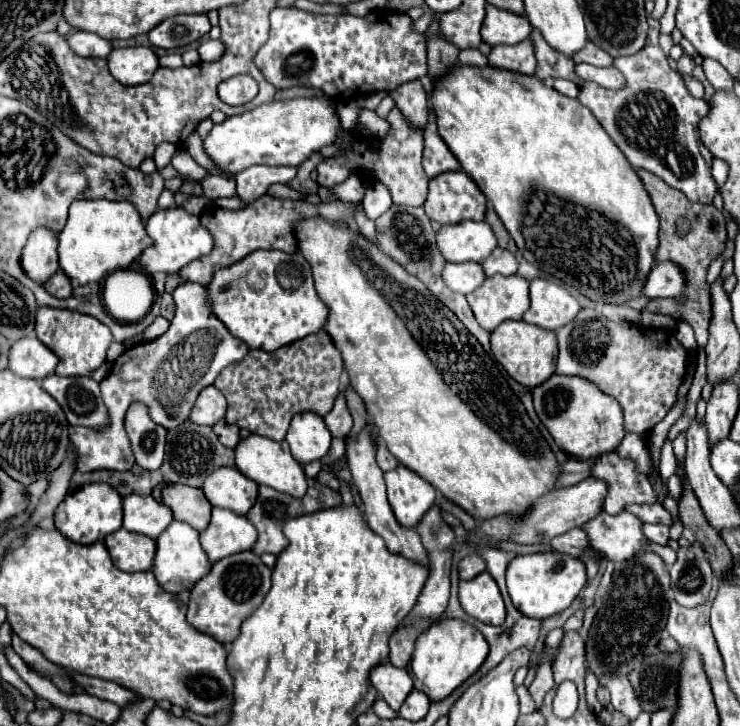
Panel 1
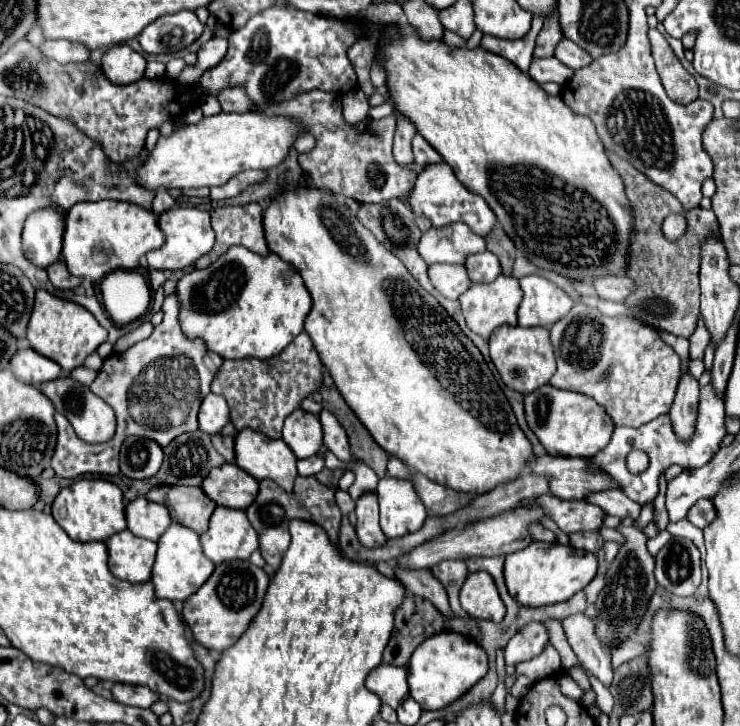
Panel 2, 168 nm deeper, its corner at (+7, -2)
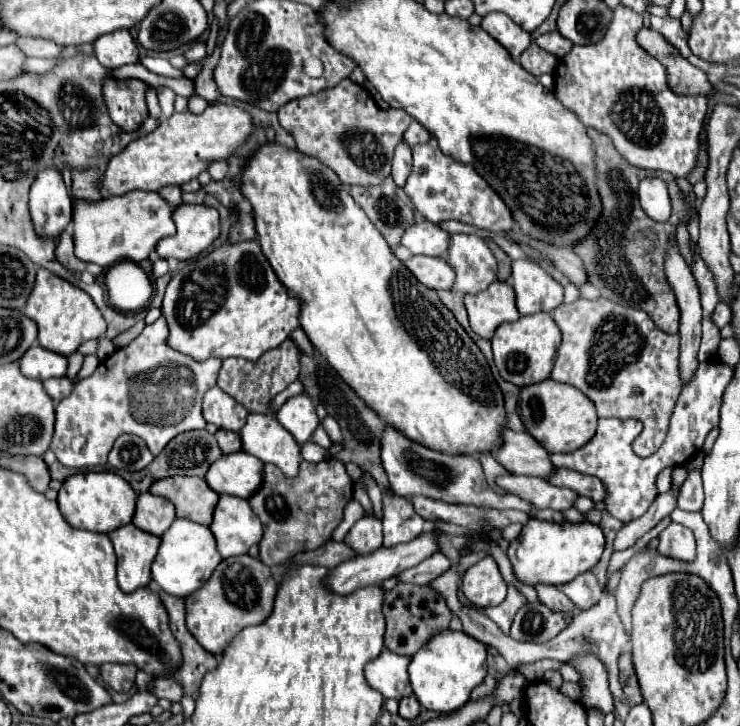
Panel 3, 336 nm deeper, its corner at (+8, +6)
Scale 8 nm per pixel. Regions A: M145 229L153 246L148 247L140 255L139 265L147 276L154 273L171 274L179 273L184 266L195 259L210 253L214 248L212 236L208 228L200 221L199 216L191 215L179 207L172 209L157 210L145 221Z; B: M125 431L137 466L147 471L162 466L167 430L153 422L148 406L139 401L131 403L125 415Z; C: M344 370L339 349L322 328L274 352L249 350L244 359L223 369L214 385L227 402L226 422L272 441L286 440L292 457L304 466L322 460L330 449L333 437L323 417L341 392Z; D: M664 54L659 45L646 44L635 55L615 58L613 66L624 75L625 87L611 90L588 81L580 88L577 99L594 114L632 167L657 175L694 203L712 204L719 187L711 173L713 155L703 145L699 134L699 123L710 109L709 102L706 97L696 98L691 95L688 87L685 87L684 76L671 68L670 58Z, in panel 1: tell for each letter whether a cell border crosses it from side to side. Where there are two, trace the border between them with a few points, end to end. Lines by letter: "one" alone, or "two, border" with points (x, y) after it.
A: one
B: one
C: two, border (322, 417), (310, 411), (296, 414), (289, 422), (285, 439)
D: one

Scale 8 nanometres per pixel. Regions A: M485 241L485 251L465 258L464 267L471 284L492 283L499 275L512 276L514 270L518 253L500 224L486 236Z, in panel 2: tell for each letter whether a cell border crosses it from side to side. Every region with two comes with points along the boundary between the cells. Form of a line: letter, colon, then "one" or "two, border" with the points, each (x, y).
A: two, border (486, 250), (488, 249), (498, 259), (502, 273)

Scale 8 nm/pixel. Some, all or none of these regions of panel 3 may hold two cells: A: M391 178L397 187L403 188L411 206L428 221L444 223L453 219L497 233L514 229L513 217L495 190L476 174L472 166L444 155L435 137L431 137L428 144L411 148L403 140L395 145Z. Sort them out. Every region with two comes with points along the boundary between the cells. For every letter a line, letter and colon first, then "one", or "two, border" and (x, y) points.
A: two, border (411, 147), (412, 164), (403, 187)

